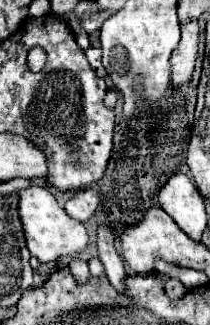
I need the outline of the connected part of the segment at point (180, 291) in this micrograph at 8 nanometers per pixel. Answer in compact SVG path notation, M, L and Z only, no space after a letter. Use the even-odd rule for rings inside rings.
M168 279L164 285L164 291L166 291L166 297L172 301L182 299L182 295L186 295L186 287L178 279Z

